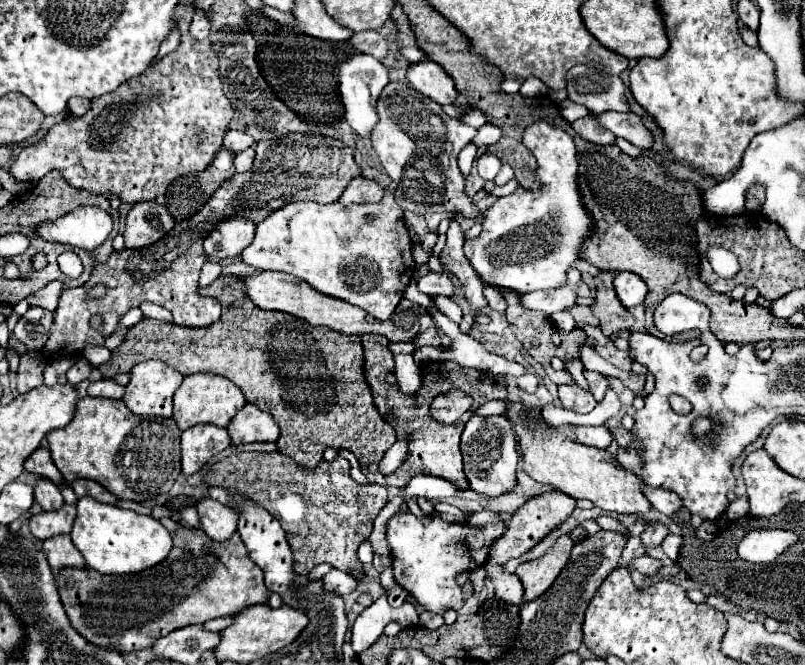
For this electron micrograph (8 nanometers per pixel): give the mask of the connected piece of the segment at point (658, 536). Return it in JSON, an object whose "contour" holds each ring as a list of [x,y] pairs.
{"contour":[[[649,521],[649,523],[647,523],[647,529],[641,533],[641,541],[643,541],[645,549],[653,549],[653,547],[661,545],[661,541],[665,539],[667,533],[669,533],[669,531],[667,531],[667,527],[665,527],[663,523],[659,523],[659,521]]]}

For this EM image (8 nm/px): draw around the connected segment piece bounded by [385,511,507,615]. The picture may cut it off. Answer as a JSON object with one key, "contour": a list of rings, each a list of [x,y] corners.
{"contour":[[[399,511],[387,521],[387,541],[391,545],[391,563],[395,581],[413,595],[413,599],[431,613],[445,615],[445,611],[459,611],[465,603],[457,575],[481,567],[497,537],[505,535],[503,521],[487,527],[473,527],[469,523],[447,523],[437,517],[415,517],[411,511]]]}

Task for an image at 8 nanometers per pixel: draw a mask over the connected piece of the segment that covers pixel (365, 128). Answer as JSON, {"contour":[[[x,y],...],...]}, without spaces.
{"contour":[[[357,53],[339,65],[339,93],[341,93],[341,103],[345,107],[345,119],[355,129],[357,135],[369,137],[371,129],[377,125],[375,105],[377,105],[379,93],[387,83],[389,83],[389,69],[371,55]]]}

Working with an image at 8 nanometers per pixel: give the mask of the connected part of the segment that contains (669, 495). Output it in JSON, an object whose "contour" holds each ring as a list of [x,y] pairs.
{"contour":[[[643,487],[643,493],[649,499],[649,503],[665,515],[673,515],[681,507],[681,499],[673,491],[665,491],[661,487]]]}

